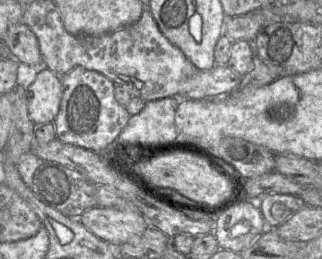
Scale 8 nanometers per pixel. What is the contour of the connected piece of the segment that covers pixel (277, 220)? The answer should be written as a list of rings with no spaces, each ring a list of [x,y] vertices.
[[[269,194],[262,199],[260,211],[265,221],[277,228],[304,206],[305,202],[299,196]]]

